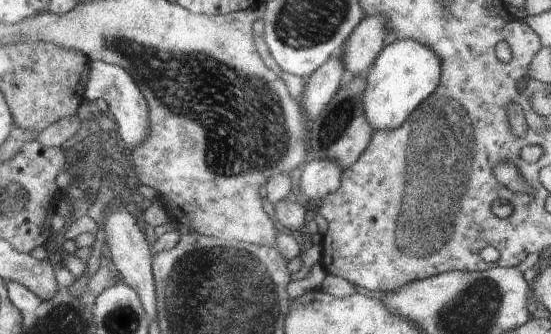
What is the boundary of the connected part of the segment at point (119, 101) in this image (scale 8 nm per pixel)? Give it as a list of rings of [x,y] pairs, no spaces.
[[[103,61],[92,62],[91,81],[87,85],[87,98],[89,100],[102,98],[106,101],[107,114],[116,123],[118,136],[122,139],[122,145],[126,147],[126,151],[132,151],[145,140],[149,132],[148,106],[140,88],[122,66],[107,64]]]

